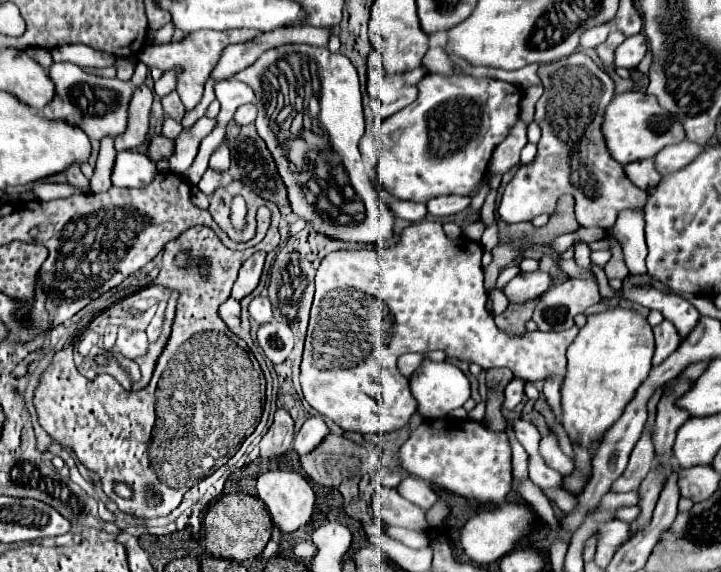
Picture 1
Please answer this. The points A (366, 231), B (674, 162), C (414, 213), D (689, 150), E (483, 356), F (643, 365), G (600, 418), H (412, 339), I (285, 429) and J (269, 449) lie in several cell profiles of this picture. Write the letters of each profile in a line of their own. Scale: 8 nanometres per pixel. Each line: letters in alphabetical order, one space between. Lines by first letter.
A
B D
C
E H
F G
I J

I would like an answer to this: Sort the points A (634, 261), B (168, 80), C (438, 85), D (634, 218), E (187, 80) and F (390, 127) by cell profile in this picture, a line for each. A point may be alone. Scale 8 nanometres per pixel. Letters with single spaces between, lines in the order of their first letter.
A D
B
C F
E

